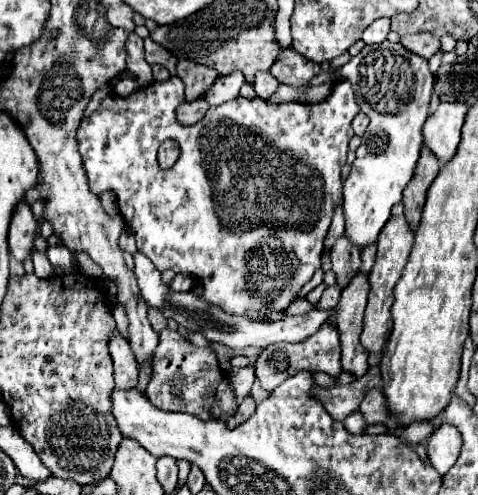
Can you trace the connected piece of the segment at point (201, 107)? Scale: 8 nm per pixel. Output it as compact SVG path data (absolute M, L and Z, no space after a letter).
M196 99L192 103L182 103L176 109L176 119L180 125L194 125L198 123L208 111L208 103L204 99Z

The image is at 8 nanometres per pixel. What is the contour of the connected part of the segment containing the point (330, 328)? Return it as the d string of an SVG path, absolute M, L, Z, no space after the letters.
M324 323L312 337L300 341L300 343L276 343L266 347L256 361L256 379L266 391L274 391L278 385L282 385L284 379L296 375L298 371L324 371L332 377L338 377L342 373L340 365L340 335L338 329L332 323Z

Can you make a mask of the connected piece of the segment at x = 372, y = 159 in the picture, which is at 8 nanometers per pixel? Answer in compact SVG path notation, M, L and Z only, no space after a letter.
M382 41L380 45L366 45L342 65L340 79L352 83L360 111L370 117L352 171L344 181L346 235L354 245L364 247L378 239L380 229L390 219L390 209L402 201L402 191L412 179L420 157L422 125L428 117L434 75L424 57L410 53L400 43Z

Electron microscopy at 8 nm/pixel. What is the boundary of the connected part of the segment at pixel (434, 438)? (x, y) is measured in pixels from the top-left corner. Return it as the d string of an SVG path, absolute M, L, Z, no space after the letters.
M442 423L428 437L428 445L426 445L428 461L432 463L432 467L440 475L446 475L448 469L456 463L458 453L460 453L460 445L462 445L460 433L452 425L446 425L446 423Z

